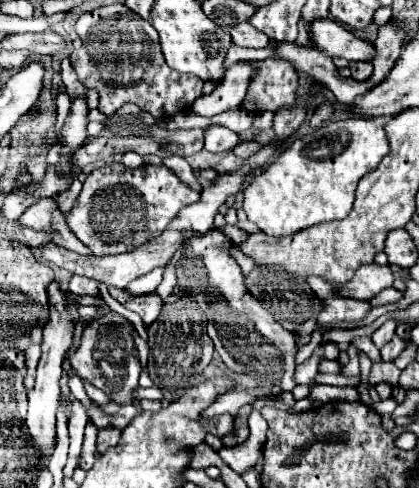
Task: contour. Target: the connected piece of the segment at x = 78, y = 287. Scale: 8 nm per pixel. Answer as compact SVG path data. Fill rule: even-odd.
M72 276L70 280L70 292L76 296L100 296L98 282L82 276Z

